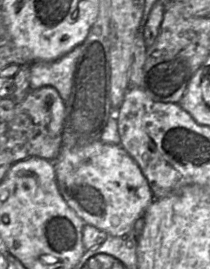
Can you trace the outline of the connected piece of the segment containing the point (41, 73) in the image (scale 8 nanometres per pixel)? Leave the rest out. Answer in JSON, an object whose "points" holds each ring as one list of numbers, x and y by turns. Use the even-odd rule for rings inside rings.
{"points":[[78,45,55,61,32,63,30,65,30,90,51,86,57,90,65,103,71,94,76,64,81,51,82,45]]}

